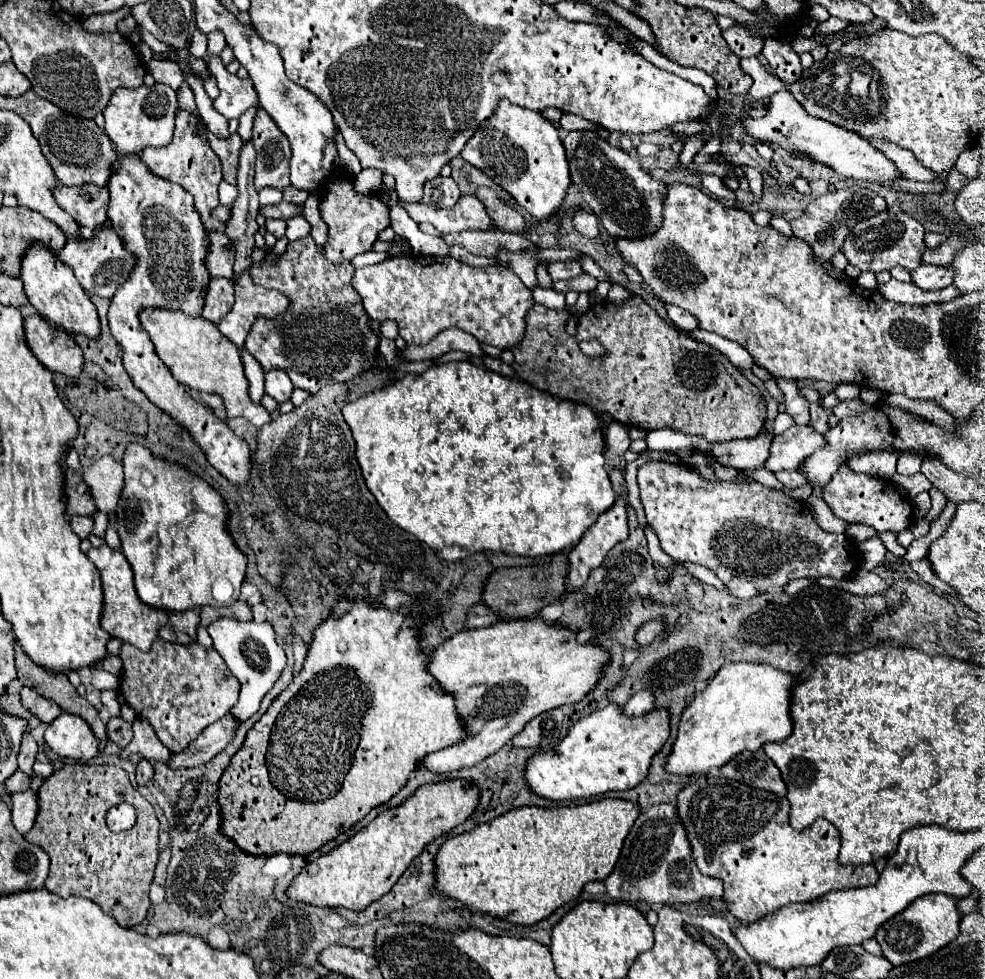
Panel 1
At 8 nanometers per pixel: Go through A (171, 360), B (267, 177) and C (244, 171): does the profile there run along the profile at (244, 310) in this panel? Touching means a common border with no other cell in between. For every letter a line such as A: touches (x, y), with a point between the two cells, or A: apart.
A: touches (227, 338)
B: apart
C: touches (242, 271)

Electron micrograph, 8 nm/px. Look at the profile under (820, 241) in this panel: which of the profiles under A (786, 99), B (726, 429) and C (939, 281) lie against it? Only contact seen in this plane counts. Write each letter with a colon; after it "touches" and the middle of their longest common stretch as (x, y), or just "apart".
A: touches (863, 183)
B: apart
C: apart

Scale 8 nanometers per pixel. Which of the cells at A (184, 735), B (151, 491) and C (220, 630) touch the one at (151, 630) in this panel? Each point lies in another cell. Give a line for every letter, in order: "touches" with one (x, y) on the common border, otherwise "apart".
A: touches (138, 647)
B: touches (135, 588)
C: apart

